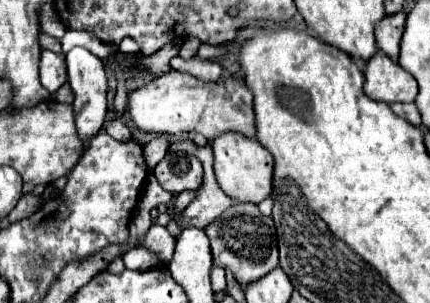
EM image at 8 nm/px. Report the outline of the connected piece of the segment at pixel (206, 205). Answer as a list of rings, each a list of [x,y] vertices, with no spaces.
[[[183,139],[183,141],[173,141],[169,145],[169,153],[175,153],[175,151],[193,153],[195,157],[199,157],[205,169],[205,177],[203,177],[203,185],[195,191],[195,199],[183,211],[183,221],[167,225],[167,231],[173,237],[177,237],[181,225],[205,229],[207,225],[211,225],[211,221],[215,221],[215,217],[219,217],[221,213],[225,213],[225,209],[233,205],[233,199],[221,191],[221,187],[213,177],[213,151],[209,145],[197,147],[193,141]]]

